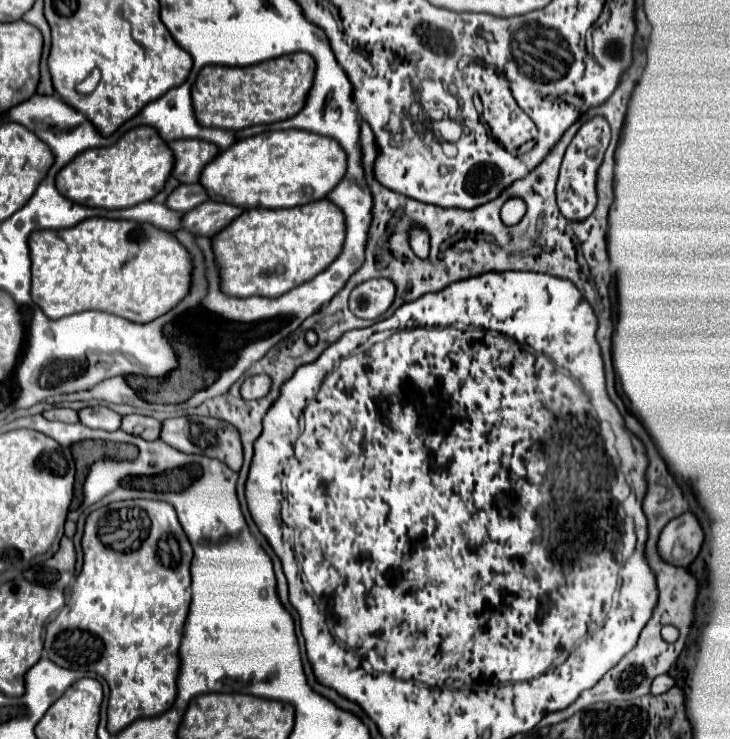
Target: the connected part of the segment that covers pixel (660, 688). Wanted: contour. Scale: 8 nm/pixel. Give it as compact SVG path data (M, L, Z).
M662 674L662 676L654 678L650 692L652 692L652 694L664 694L664 692L668 692L672 686L674 686L674 678L668 676L668 674Z

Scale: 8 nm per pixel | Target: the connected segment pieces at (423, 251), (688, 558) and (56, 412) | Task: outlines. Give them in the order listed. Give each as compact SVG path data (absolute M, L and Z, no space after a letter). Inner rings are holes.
M412 228L410 232L410 246L416 256L420 259L426 259L430 250L430 238L422 228Z
M684 512L682 516L672 518L662 530L658 540L658 552L666 562L688 566L698 556L702 542L704 542L704 532L698 518L692 512ZM674 544L680 544L684 548L682 556L676 556L676 560L672 560Z
M52 408L46 410L44 416L48 420L60 420L60 422L78 422L78 412L70 410L70 408Z

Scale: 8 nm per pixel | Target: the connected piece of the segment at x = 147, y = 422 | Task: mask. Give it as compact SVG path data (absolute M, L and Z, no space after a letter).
M130 414L130 416L124 416L124 420L122 420L124 432L140 436L144 440L158 440L160 428L162 428L160 420L150 418L150 416L142 416L142 414Z

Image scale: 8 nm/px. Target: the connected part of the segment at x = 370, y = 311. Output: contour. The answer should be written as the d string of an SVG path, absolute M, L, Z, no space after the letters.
M374 278L352 290L350 310L358 318L375 320L390 308L395 296L395 285L386 286L384 278Z

